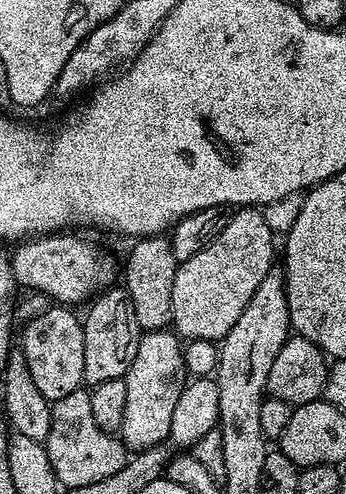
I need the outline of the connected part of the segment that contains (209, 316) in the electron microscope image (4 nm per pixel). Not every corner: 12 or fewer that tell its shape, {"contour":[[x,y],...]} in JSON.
{"contour":[[242,206],[172,282],[179,337],[220,342],[275,267]]}

